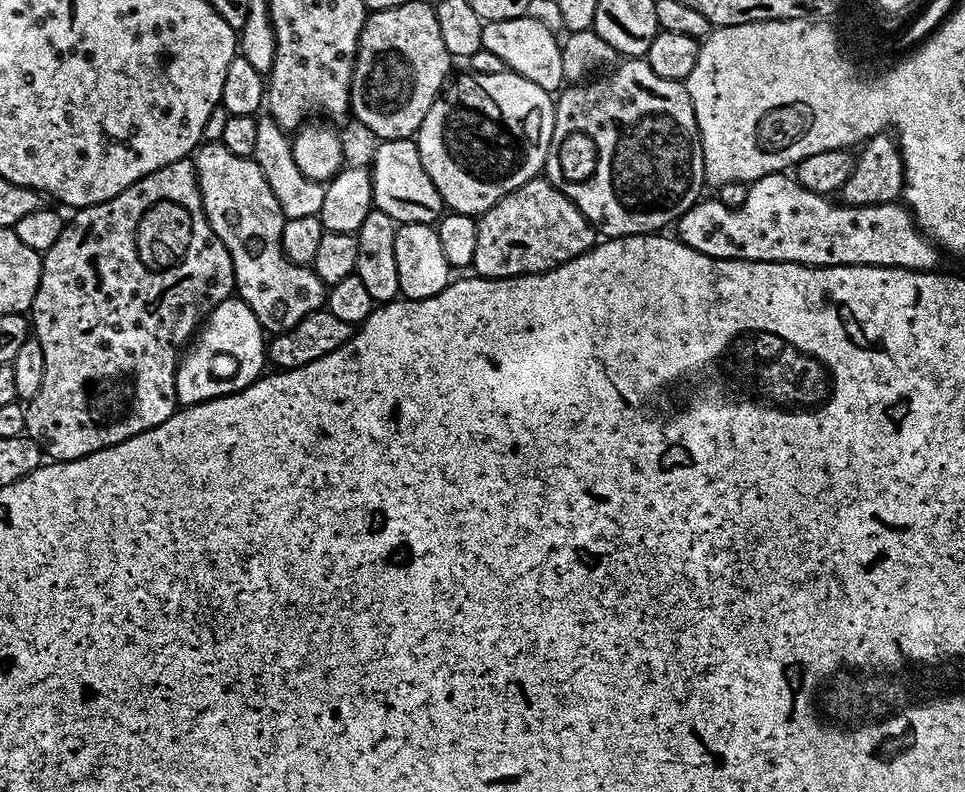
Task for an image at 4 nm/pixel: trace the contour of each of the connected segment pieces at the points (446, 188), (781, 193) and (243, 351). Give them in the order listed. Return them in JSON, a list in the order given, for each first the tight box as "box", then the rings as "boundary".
[{"box":[414,70,556,217],"boundary":[[[464,70],[464,73],[456,81],[454,80],[436,97],[436,101],[430,106],[430,110],[426,114],[422,126],[417,130],[414,139],[418,146],[418,154],[422,158],[422,166],[426,166],[426,174],[430,174],[430,180],[434,182],[434,186],[438,186],[438,192],[442,194],[445,205],[453,212],[479,217],[481,214],[489,212],[503,196],[509,196],[511,192],[518,190],[518,186],[522,186],[528,180],[537,179],[541,175],[550,150],[556,106],[553,93],[542,90],[542,86],[530,82],[530,78],[522,78],[517,72],[505,70],[502,74],[482,74],[481,72]]]},{"box":[675,171,941,272],"boundary":[[[787,171],[771,172],[751,181],[747,187],[745,201],[736,208],[724,205],[717,198],[697,200],[696,205],[686,210],[686,214],[682,214],[676,221],[675,235],[686,246],[707,256],[723,260],[790,262],[791,264],[811,264],[813,268],[839,264],[846,266],[869,264],[887,268],[913,268],[919,272],[927,272],[939,265],[936,263],[939,262],[941,253],[937,245],[916,227],[911,211],[903,203],[850,206],[828,196],[819,196],[814,190],[808,190],[806,186],[797,182],[795,175]]]},{"box":[176,294,265,406],"boundary":[[[233,294],[208,315],[198,335],[181,355],[176,366],[176,403],[180,406],[201,404],[207,400],[217,400],[219,396],[229,396],[232,392],[241,392],[260,379],[265,371],[264,364],[264,327],[258,322],[254,310],[250,310],[239,295]]]}]

